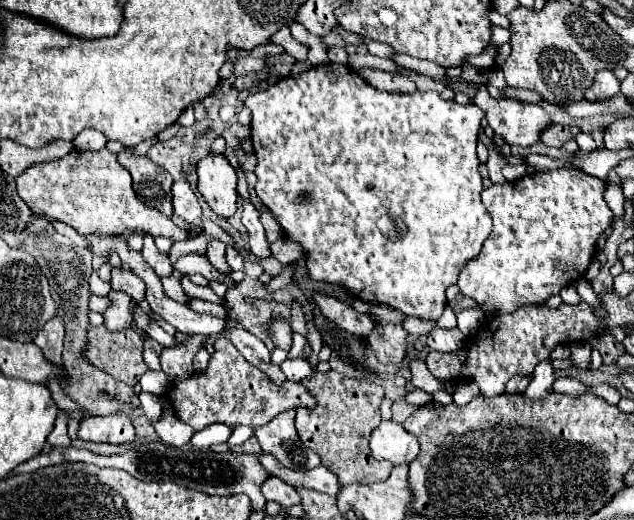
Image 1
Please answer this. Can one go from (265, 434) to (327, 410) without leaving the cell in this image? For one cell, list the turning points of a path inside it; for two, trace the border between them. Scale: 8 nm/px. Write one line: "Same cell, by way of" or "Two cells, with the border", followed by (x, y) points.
Two cells, with the border (295, 410), (297, 436), (300, 436), (305, 448), (312, 449), (320, 457), (321, 464)

